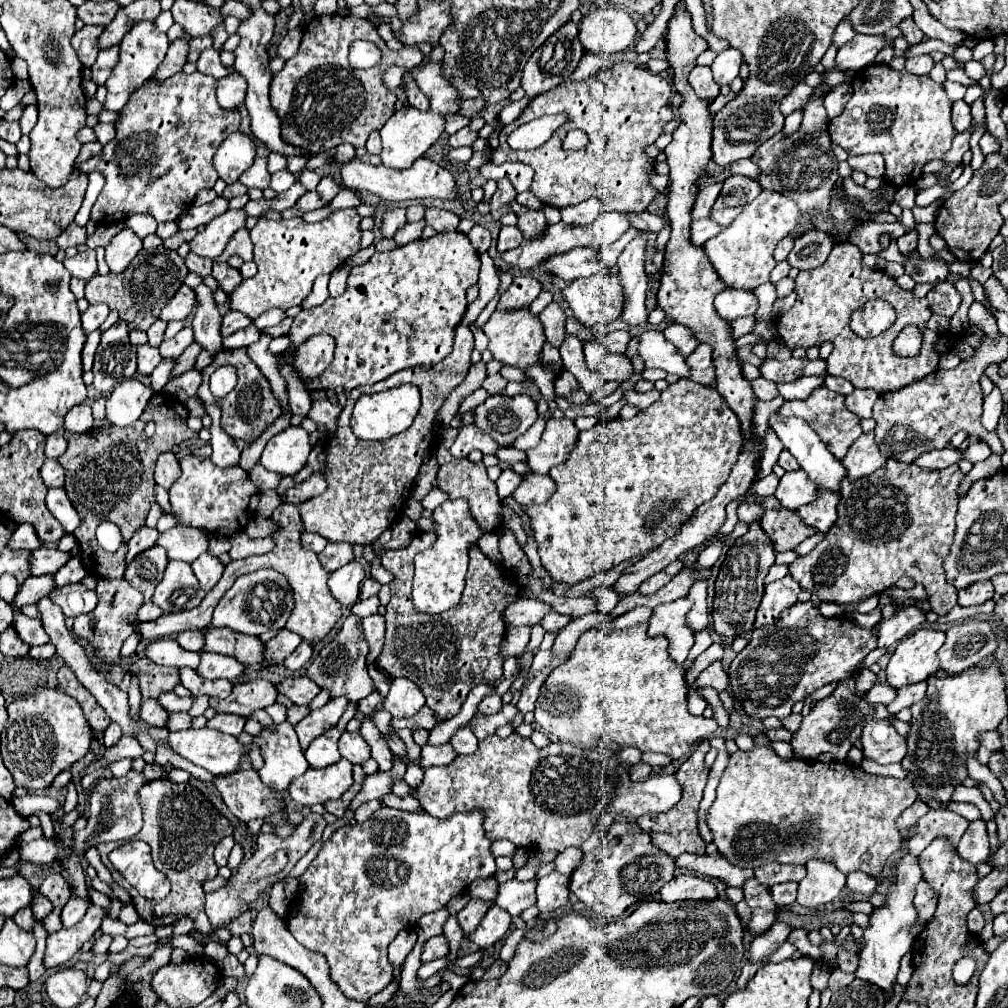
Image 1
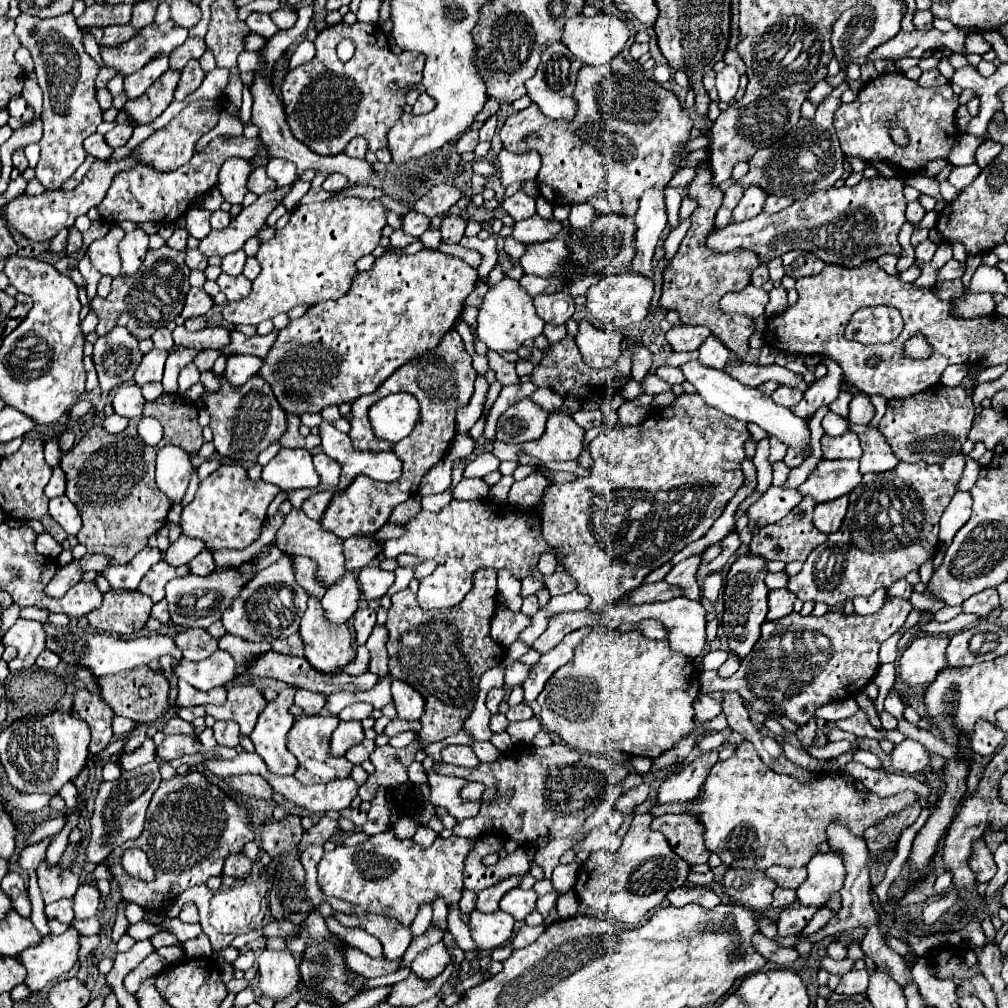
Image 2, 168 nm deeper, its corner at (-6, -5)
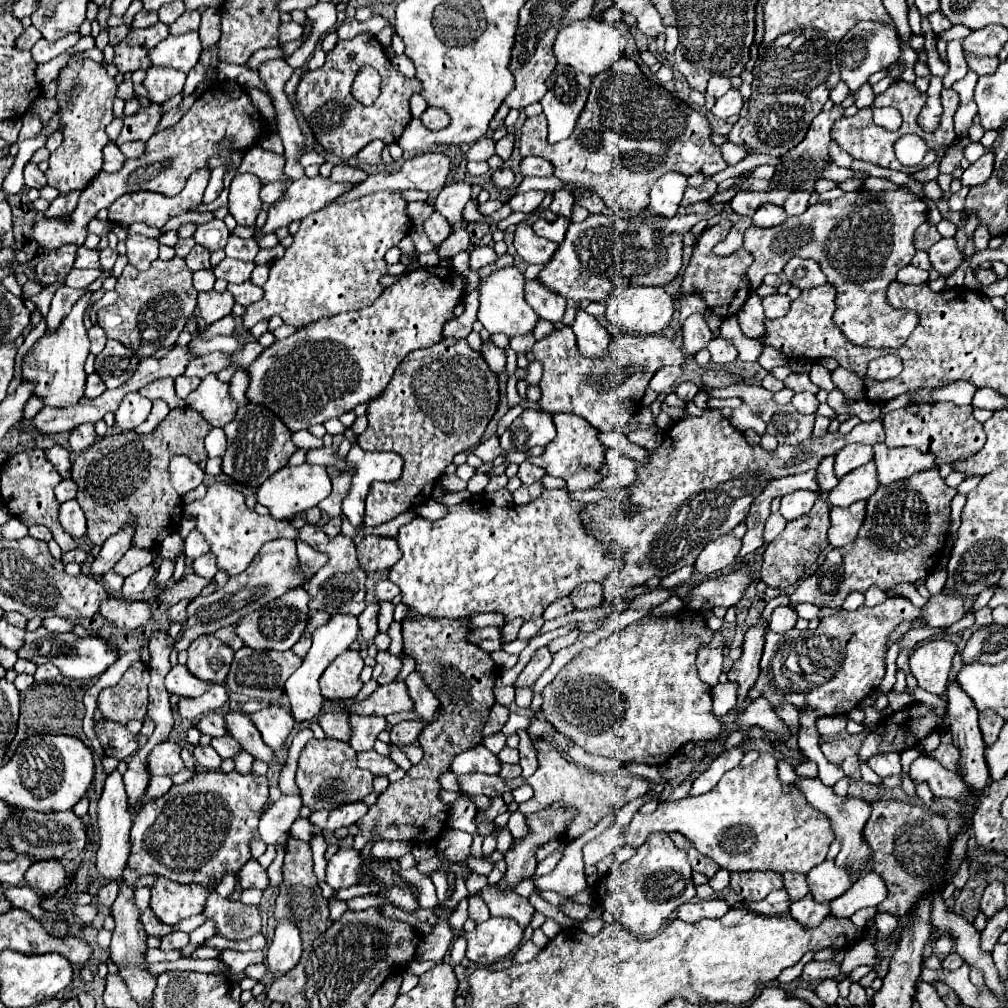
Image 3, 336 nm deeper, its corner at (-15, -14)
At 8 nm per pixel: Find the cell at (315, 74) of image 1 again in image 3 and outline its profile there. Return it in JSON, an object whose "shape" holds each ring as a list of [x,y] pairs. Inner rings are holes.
{"shape":[[[356,35],[350,41],[338,41],[336,47],[326,55],[326,63],[316,71],[306,71],[296,89],[296,105],[304,115],[308,127],[312,129],[316,141],[328,151],[334,153],[340,161],[348,161],[370,141],[380,139],[386,145],[392,145],[400,139],[406,125],[410,123],[410,97],[422,91],[422,83],[416,77],[404,77],[396,71],[386,55],[386,49],[378,43],[374,35]],[[350,53],[356,53],[356,59],[350,59]],[[362,67],[374,67],[382,77],[380,97],[372,105],[362,105],[352,97],[354,77]]]}

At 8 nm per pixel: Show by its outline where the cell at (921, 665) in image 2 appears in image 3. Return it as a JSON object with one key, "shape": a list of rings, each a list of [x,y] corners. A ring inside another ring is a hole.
{"shape":[[[936,639],[922,643],[910,655],[910,671],[918,679],[918,687],[928,693],[942,695],[946,691],[954,655],[956,645],[952,641]]]}

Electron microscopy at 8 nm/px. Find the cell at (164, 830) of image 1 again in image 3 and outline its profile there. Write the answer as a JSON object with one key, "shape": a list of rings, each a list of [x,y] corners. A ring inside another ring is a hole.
{"shape":[[[204,771],[196,773],[190,781],[182,785],[170,787],[170,791],[154,799],[134,817],[130,843],[132,855],[128,859],[128,867],[136,871],[138,877],[148,873],[164,875],[182,885],[202,885],[204,889],[214,889],[226,873],[238,873],[238,869],[252,857],[250,843],[260,839],[258,823],[262,817],[262,809],[268,807],[268,779],[256,775],[240,775],[236,771]]]}

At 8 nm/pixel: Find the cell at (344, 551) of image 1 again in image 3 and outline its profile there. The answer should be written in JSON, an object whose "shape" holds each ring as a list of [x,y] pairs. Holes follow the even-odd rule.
{"shape":[[[368,535],[360,543],[356,543],[356,555],[362,571],[372,573],[380,569],[390,569],[400,559],[400,547],[390,537]]]}

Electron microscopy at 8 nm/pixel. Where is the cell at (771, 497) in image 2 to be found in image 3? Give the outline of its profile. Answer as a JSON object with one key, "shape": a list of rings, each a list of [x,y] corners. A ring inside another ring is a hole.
{"shape":[[[800,489],[800,491],[788,493],[788,495],[782,497],[780,515],[782,515],[786,521],[798,519],[798,517],[806,515],[806,513],[812,509],[812,503],[814,503],[818,497],[820,497],[818,491],[808,491],[808,489]]]}

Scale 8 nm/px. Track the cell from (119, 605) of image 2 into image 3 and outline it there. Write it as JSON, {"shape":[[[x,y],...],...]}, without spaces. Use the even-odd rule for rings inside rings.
{"shape":[[[108,599],[108,603],[102,603],[98,611],[108,623],[132,631],[142,629],[152,619],[152,609],[148,603],[136,603],[136,605],[120,605],[116,599]]]}

